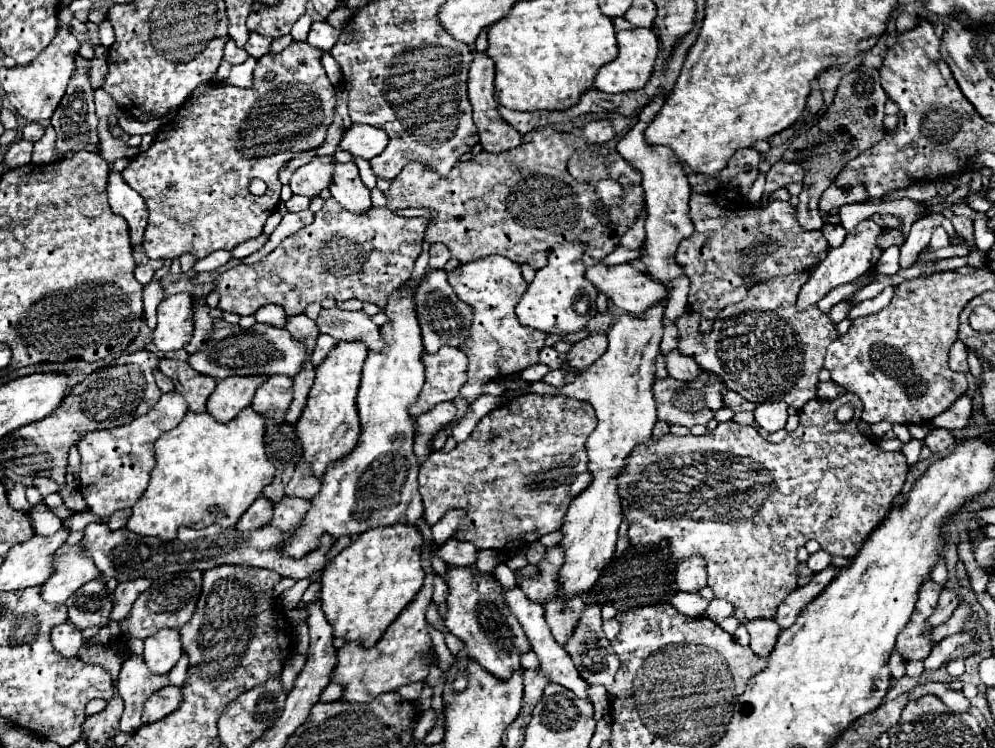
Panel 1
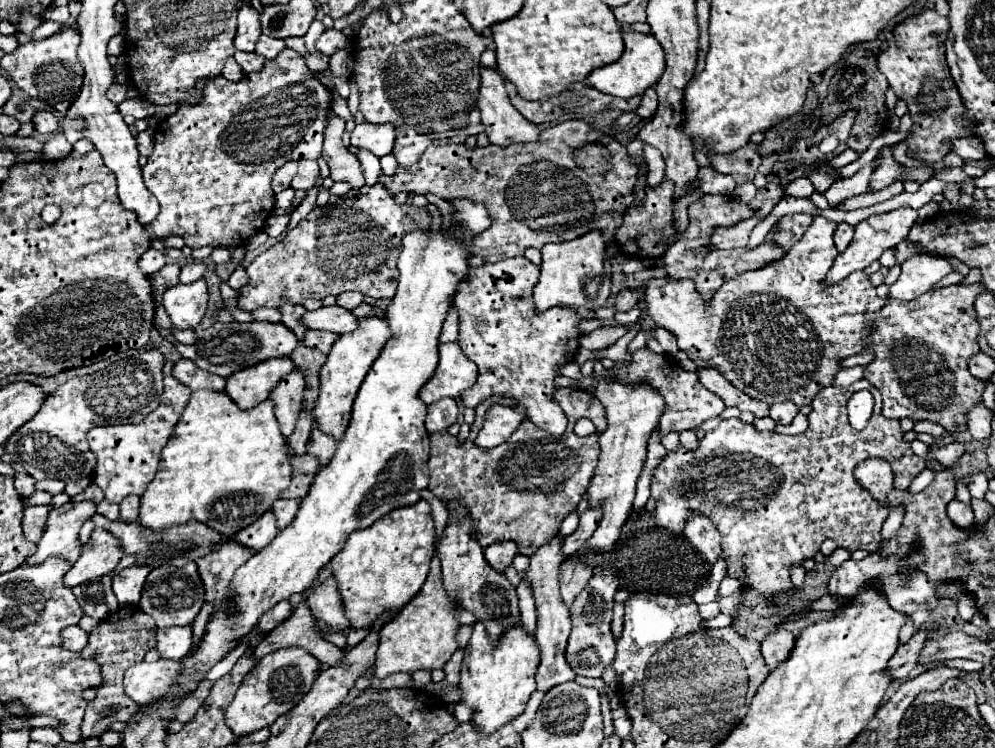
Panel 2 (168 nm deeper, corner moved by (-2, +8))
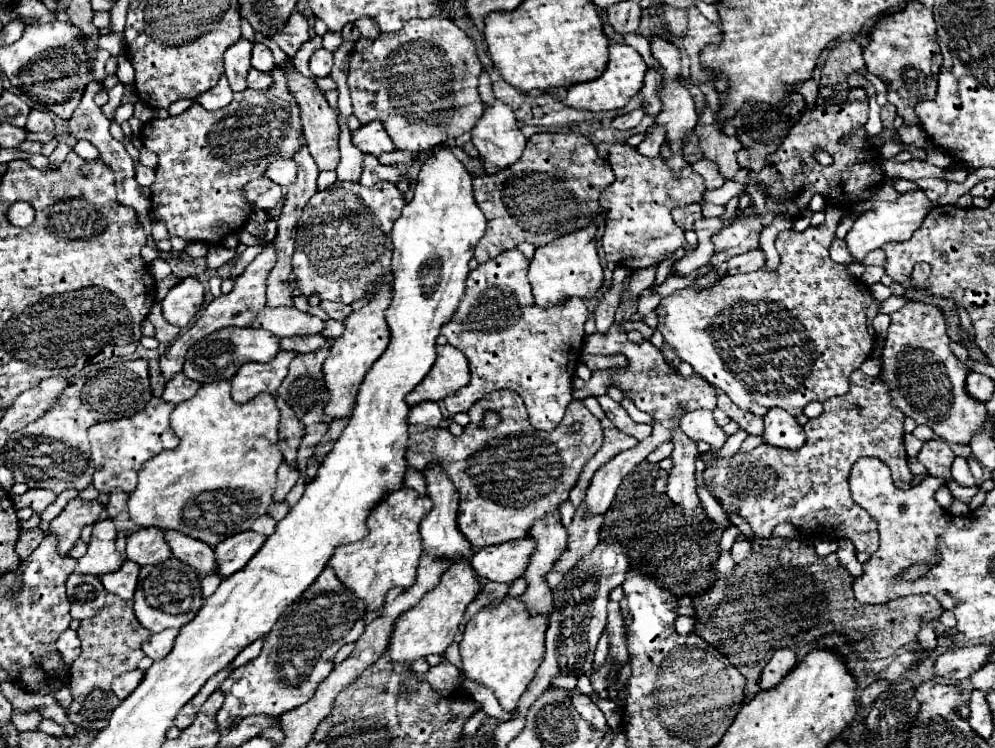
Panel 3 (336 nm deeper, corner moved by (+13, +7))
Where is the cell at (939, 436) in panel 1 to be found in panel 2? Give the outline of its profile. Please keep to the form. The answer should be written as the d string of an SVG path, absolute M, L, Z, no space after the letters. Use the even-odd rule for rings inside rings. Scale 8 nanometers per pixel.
M951 442L951 444L947 444L947 446L941 446L941 448L935 448L935 450L933 450L933 458L935 458L943 468L953 468L963 454L965 454L965 446L959 444L959 442Z

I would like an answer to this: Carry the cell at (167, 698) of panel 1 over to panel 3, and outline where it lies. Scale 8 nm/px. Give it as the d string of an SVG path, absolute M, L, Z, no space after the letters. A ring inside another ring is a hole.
M228 665L224 671L218 671L212 679L208 679L208 683L180 709L180 713L176 715L176 719L174 719L174 725L178 727L178 729L186 729L192 721L194 721L194 717L196 717L196 713L200 711L200 707L202 707L202 703L208 699L208 695L212 693L212 691L216 691L218 687L220 687L220 683L230 675L230 671L232 671L232 665Z

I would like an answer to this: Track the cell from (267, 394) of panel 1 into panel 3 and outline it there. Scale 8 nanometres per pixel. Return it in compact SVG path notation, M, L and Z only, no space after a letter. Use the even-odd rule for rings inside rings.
M274 395L276 405L280 409L280 433L278 433L278 447L284 455L284 459L290 465L296 465L296 449L300 443L300 437L304 433L302 421L294 415L294 411L284 403L280 395Z

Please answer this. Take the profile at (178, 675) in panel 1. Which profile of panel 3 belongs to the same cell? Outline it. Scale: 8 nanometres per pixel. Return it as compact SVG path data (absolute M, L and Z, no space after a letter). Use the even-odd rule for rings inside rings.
M208 575L201 581L202 596L204 599L209 597L217 589L221 583L221 579L218 575Z

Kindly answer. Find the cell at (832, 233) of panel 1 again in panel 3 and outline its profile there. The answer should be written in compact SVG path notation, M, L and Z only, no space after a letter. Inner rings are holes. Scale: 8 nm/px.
M838 237L832 239L830 257L832 257L832 261L842 263L842 265L850 265L850 263L852 263L852 257L850 257L848 251L846 251L846 243L844 243L844 239L838 239Z

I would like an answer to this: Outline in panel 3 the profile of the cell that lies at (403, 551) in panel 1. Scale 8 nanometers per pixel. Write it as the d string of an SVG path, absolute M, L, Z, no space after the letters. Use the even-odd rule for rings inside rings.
M402 487L400 491L388 495L388 499L382 499L382 503L378 503L378 507L368 517L368 539L362 539L360 543L350 543L348 547L338 547L332 553L328 565L336 571L340 583L344 583L344 587L348 587L348 591L352 591L356 599L366 603L368 611L378 611L382 607L388 589L406 589L414 585L422 553L418 525L430 509L432 501L428 497L418 497L416 491ZM370 549L374 549L374 555L370 555Z

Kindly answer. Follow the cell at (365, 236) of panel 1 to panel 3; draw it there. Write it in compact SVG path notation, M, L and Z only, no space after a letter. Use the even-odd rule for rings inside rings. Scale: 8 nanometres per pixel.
M380 181L372 187L346 185L346 189L344 199L340 201L322 203L318 207L306 205L310 227L298 227L296 251L292 257L296 289L306 297L316 293L322 301L352 303L368 297L370 285L378 283L378 277L390 273L390 231L406 203L402 193L388 181ZM312 285L318 285L316 291L312 291ZM328 289L334 291L328 293Z

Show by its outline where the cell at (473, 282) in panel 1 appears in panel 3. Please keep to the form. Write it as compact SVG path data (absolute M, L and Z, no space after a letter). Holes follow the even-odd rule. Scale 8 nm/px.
M510 249L472 269L466 281L466 295L460 301L460 307L456 309L452 319L440 329L448 343L466 355L470 365L470 383L444 399L446 409L452 415L468 411L474 401L482 399L494 389L512 389L524 399L532 427L540 431L554 431L562 421L564 411L572 401L570 383L584 347L584 323L588 319L588 309L582 299L570 299L568 303L556 305L552 309L536 307L526 277L528 265L530 261L518 249Z

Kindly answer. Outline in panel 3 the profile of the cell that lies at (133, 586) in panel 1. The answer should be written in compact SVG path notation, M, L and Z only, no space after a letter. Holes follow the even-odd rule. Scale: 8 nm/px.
M126 561L118 571L100 575L100 581L108 593L118 595L120 599L132 599L136 581L138 581L138 571L140 571L140 565Z

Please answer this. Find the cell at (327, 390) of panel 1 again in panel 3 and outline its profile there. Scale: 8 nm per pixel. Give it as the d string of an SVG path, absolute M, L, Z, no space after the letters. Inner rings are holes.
M378 287L378 291L374 293L374 297L360 307L358 311L352 311L346 319L346 329L340 337L332 339L332 347L328 351L328 359L324 361L324 383L328 387L328 403L324 407L324 413L332 419L340 419L346 417L352 411L354 405L354 397L358 391L358 385L362 383L366 371L372 367L372 363L382 355L382 351L388 347L388 339L390 339L390 329L386 325L384 319L384 311L388 309L392 299L392 293L388 287Z

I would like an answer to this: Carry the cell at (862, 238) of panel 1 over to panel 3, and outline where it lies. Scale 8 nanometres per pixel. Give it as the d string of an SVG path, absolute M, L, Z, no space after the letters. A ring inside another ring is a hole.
M912 191L912 193L904 193L898 197L898 201L890 203L890 201L880 201L874 209L862 213L852 229L846 233L844 241L846 241L846 247L848 247L848 253L854 257L854 261L862 263L866 253L876 249L876 247L882 247L884 243L890 243L890 241L906 241L912 237L912 233L920 227L922 219L926 217L926 213L930 211L932 203L928 201L928 197L924 195L924 191Z

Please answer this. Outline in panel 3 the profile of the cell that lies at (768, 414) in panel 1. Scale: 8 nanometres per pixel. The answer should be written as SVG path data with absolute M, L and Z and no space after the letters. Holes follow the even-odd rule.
M772 407L768 415L764 415L764 441L774 447L784 449L798 449L804 445L804 431L796 423L792 415L788 415L784 409Z

